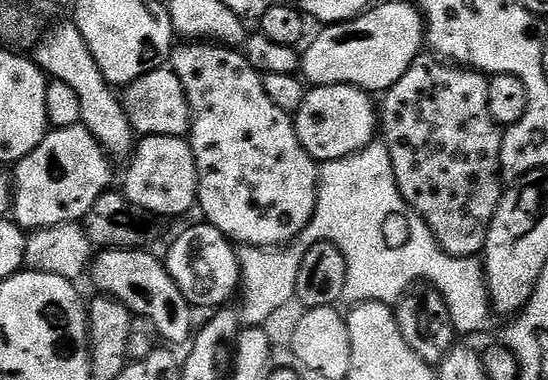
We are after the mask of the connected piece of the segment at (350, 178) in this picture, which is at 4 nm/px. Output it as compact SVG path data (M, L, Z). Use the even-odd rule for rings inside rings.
M375 139L370 142L368 147L364 147L358 153L348 155L344 159L336 159L335 161L327 161L321 166L318 175L318 202L314 204L314 213L310 217L310 222L306 225L305 236L310 239L321 239L332 243L344 255L346 260L346 282L344 283L344 295L342 301L347 306L353 307L363 305L365 301L379 301L388 306L393 306L395 303L402 300L402 294L407 289L411 288L415 283L429 283L435 291L444 299L444 303L448 307L448 311L452 315L452 323L455 330L459 334L462 333L478 333L492 318L492 310L490 308L490 292L486 290L486 279L481 260L473 257L453 257L448 255L438 245L438 241L434 237L433 231L424 223L424 219L420 219L420 215L416 215L416 211L410 206L406 200L400 195L400 191L396 187L396 179L392 171L392 159L388 155L388 147L385 141Z

